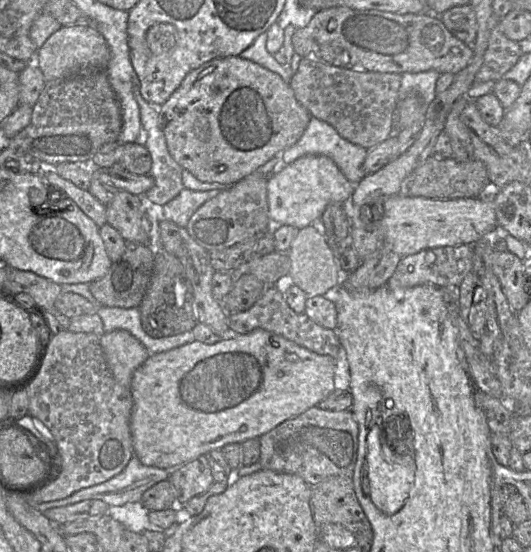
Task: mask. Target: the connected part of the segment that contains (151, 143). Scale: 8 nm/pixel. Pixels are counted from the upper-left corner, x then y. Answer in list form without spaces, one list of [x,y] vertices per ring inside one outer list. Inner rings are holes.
[[[134,86],[134,97],[139,104],[141,124],[145,131],[143,146],[149,151],[152,159],[151,169],[147,175],[154,179],[153,187],[143,195],[137,196],[143,196],[150,202],[163,206],[174,199],[185,188],[182,183],[183,168],[173,159],[168,151],[166,139],[160,127],[158,107],[142,97],[139,86]]]

